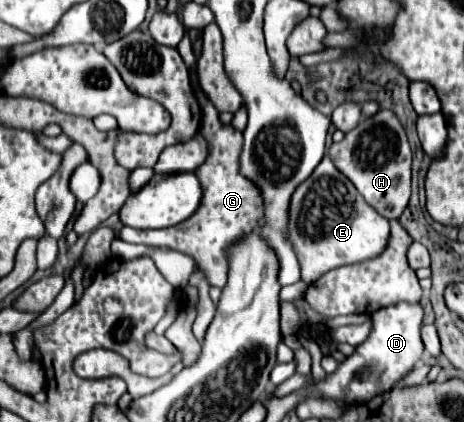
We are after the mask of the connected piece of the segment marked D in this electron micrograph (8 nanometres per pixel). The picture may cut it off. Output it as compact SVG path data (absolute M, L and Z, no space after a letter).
M399 302L373 312L373 328L369 338L357 346L353 356L339 364L335 374L329 374L323 382L315 382L307 392L315 396L345 400L349 404L361 404L385 390L391 390L393 382L403 378L423 356L423 342L419 336L423 316L425 312L419 302Z

